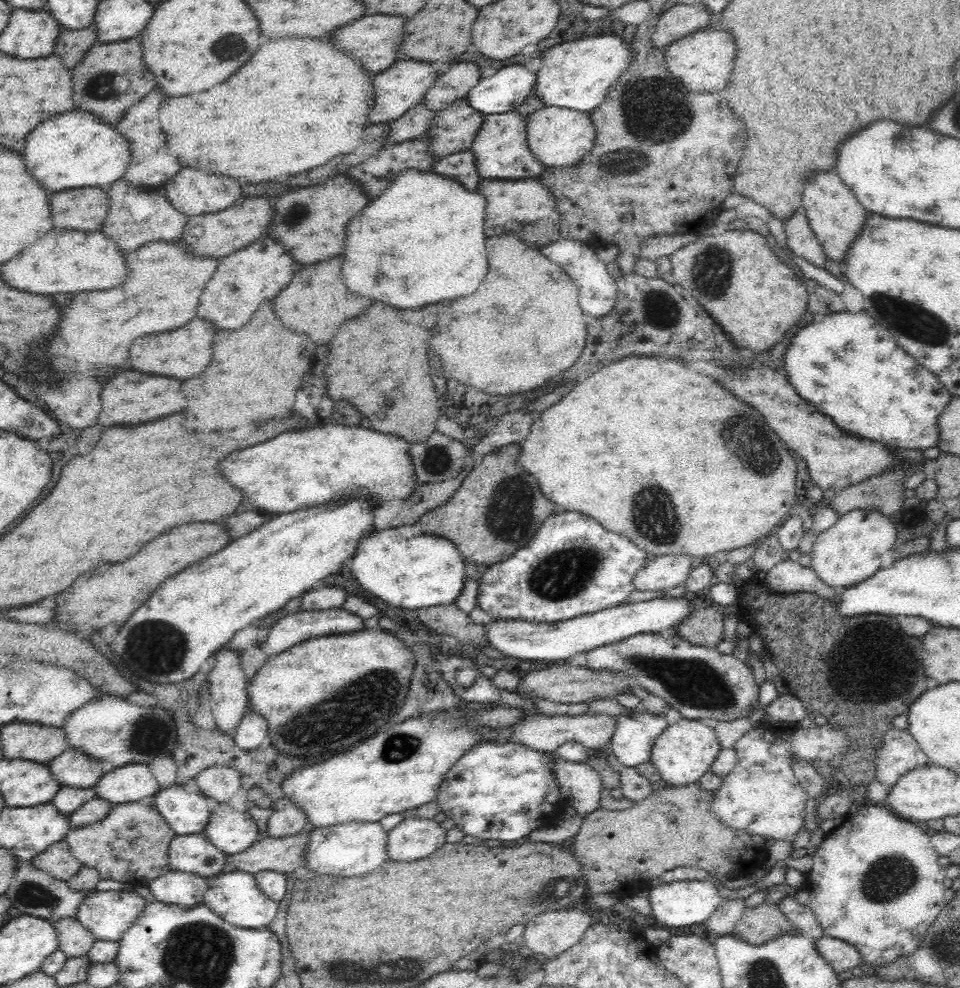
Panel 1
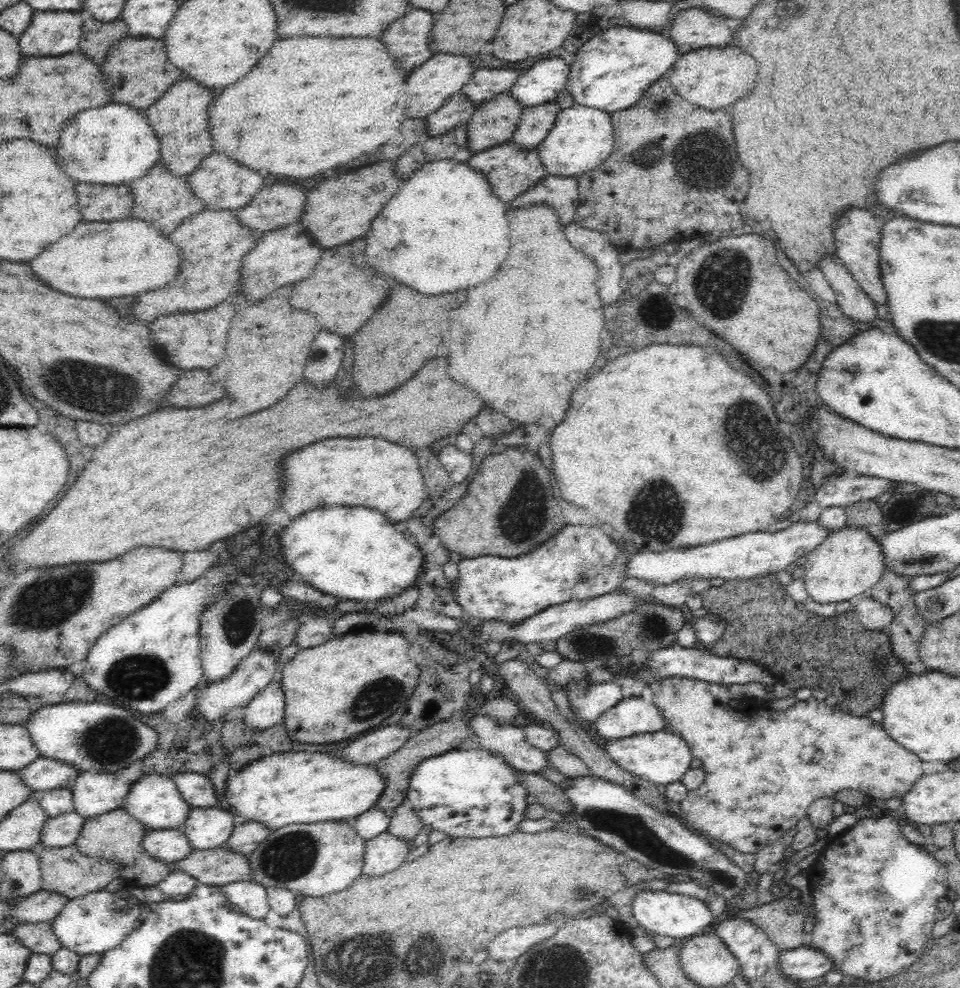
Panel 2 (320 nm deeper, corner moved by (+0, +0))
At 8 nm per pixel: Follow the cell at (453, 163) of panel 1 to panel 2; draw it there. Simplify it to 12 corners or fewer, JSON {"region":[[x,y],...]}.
{"region":[[511,140],[467,163],[510,204],[548,176],[537,149]]}

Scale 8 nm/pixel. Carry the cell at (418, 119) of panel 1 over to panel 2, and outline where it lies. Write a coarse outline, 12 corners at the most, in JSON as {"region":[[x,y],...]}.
{"region":[[461,91],[427,116],[427,133],[465,125],[478,107]]}

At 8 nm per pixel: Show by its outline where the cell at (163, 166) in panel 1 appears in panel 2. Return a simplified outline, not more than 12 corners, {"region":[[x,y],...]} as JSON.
{"region":[[186,78],[144,112],[174,176],[212,154],[214,94]]}

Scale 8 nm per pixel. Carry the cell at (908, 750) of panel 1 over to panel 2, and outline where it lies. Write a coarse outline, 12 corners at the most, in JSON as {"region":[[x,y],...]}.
{"region":[[650,681],[704,783],[676,816],[742,854],[922,760],[824,700]]}

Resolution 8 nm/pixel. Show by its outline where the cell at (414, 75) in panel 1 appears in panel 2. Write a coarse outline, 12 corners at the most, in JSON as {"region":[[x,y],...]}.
{"region":[[436,54],[408,74],[408,116],[427,118],[476,72]]}

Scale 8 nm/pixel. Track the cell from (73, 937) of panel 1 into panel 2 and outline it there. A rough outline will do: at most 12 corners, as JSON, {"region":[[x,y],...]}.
{"region":[[51,922],[18,923],[10,935],[31,953],[60,949]]}

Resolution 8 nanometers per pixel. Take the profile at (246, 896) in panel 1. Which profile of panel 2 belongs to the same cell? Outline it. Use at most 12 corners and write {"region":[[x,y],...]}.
{"region":[[254,881],[224,885],[224,896],[244,914],[262,920],[267,890]]}

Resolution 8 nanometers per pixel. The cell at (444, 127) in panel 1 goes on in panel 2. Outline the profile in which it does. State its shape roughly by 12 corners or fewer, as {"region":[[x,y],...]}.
{"region":[[510,92],[479,104],[466,122],[474,153],[511,140],[522,106]]}

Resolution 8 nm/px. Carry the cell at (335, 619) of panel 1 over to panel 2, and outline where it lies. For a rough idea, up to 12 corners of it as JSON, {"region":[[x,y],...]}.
{"region":[[254,649],[234,672],[207,682],[190,712],[216,724],[268,686],[278,654]]}

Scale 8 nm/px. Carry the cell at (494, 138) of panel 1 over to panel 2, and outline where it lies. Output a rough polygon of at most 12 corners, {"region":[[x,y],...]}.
{"region":[[556,100],[524,108],[511,141],[536,149],[561,110]]}

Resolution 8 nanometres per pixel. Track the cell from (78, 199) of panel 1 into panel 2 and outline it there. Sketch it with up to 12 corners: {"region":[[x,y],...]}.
{"region":[[128,183],[76,184],[88,222],[129,218]]}

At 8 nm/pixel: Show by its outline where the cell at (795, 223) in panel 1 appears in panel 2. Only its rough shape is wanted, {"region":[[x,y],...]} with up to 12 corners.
{"region":[[837,256],[820,270],[838,298],[840,310],[858,322],[878,318],[864,293]]}

